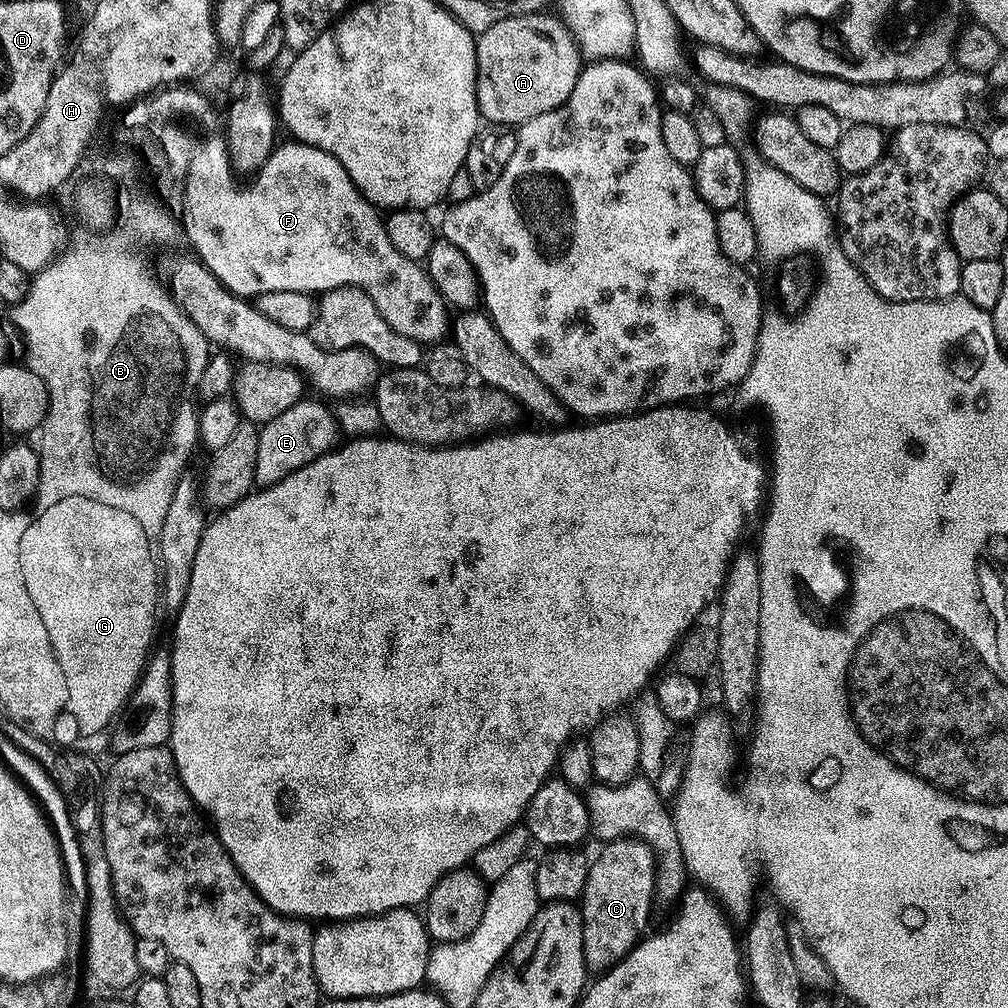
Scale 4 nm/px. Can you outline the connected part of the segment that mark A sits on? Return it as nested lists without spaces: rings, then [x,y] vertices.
[[[542,11],[502,18],[475,37],[476,101],[487,123],[519,126],[570,98],[582,71],[581,49],[565,21],[559,15],[548,15]]]

